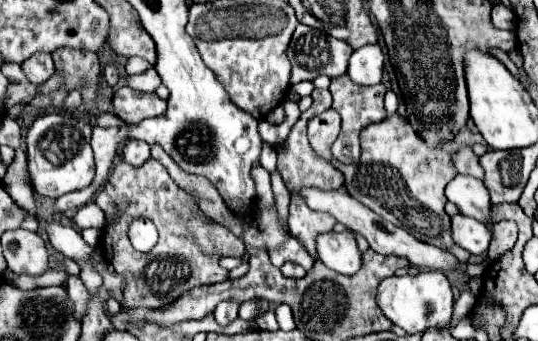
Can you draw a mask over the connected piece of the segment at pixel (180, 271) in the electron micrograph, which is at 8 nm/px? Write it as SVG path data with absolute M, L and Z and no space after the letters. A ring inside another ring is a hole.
M121 160L113 168L103 190L97 194L95 204L107 214L107 226L103 230L101 250L109 254L109 262L115 268L115 272L125 278L123 302L121 302L123 310L125 308L157 310L173 304L195 286L209 286L223 282L229 272L219 266L221 257L240 258L246 252L242 240L219 224L213 226L212 232L212 238L220 250L219 256L203 256L201 250L197 250L197 246L189 242L189 236L185 234L185 220L197 214L194 202L189 202L189 198L181 194L179 186L173 182L169 172L157 160L147 160L141 168L133 168ZM175 212L181 212L184 224L175 222L173 218ZM135 216L151 218L159 230L159 242L149 252L137 252L127 238L127 226Z

